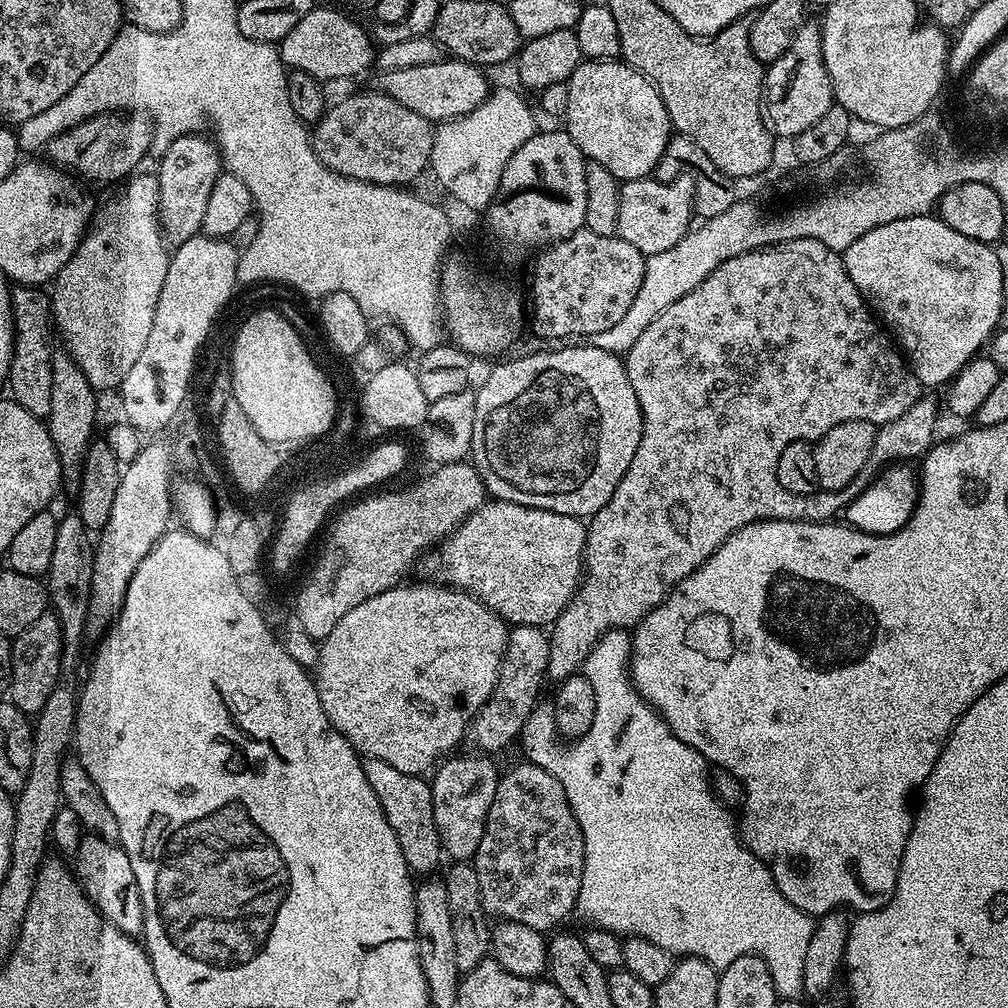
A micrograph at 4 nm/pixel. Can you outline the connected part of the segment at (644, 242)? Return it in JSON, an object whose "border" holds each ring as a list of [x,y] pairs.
{"border":[[[687,174],[669,181],[655,178],[623,181],[618,194],[616,235],[630,242],[630,246],[638,246],[646,258],[662,254],[662,250],[670,250],[674,242],[678,242],[690,231],[693,223],[691,220],[694,220],[695,199],[696,184]]]}

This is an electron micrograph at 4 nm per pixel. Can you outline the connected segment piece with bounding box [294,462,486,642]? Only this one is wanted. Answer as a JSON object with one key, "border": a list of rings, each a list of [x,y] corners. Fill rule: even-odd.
{"border":[[[461,462],[458,464],[439,465],[429,476],[421,478],[417,484],[409,486],[405,492],[382,492],[365,495],[365,500],[357,499],[349,503],[344,513],[336,520],[312,573],[304,580],[300,593],[294,604],[294,620],[310,638],[322,642],[342,622],[345,614],[350,614],[354,606],[366,602],[366,598],[374,598],[374,594],[382,594],[388,588],[397,587],[405,579],[404,575],[412,568],[416,559],[433,551],[445,538],[449,536],[474,510],[478,510],[486,503],[486,489],[484,479],[478,474],[475,464]]]}

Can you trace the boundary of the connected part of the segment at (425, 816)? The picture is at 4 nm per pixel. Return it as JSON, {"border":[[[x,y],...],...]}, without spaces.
{"border":[[[373,756],[367,757],[363,765],[366,782],[370,782],[370,790],[374,790],[386,814],[386,822],[390,822],[398,838],[398,846],[402,846],[402,858],[406,858],[409,869],[416,874],[435,873],[432,871],[439,866],[440,860],[442,861],[442,849],[438,838],[438,826],[434,826],[431,783],[423,775],[402,774],[402,770],[394,770],[390,762],[382,762]]]}

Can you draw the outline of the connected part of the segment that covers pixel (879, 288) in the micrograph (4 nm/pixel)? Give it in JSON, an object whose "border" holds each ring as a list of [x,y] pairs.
{"border":[[[939,215],[898,218],[894,222],[886,222],[886,226],[874,226],[874,230],[870,230],[870,234],[862,234],[862,238],[858,238],[858,242],[850,242],[850,246],[842,255],[846,274],[850,274],[854,286],[858,286],[865,301],[874,309],[875,315],[890,329],[891,335],[898,341],[912,373],[919,378],[921,385],[928,387],[929,384],[932,388],[938,387],[939,384],[947,385],[991,341],[992,333],[997,331],[1000,315],[1003,312],[1003,276],[996,249],[991,244],[983,244],[974,238],[966,238],[966,234],[960,234],[958,230],[951,228],[945,220],[940,219]]]}

